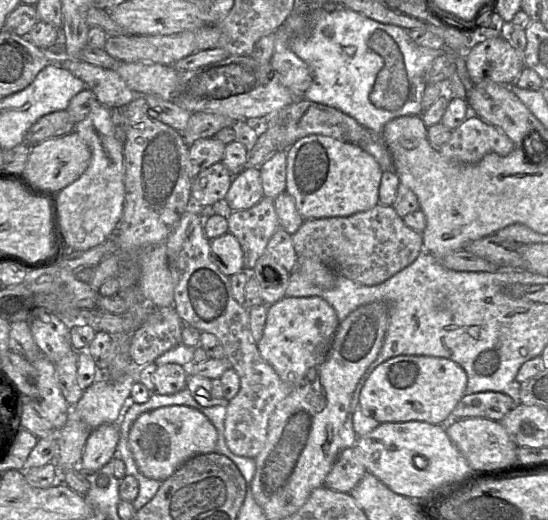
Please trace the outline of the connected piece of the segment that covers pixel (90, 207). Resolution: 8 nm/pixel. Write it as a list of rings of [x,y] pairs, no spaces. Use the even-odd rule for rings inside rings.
[[[95,101],[89,115],[76,124],[73,132],[90,148],[91,160],[85,172],[58,193],[60,248],[63,254],[86,251],[114,237],[123,216],[125,200],[124,144],[115,135],[111,109]]]

